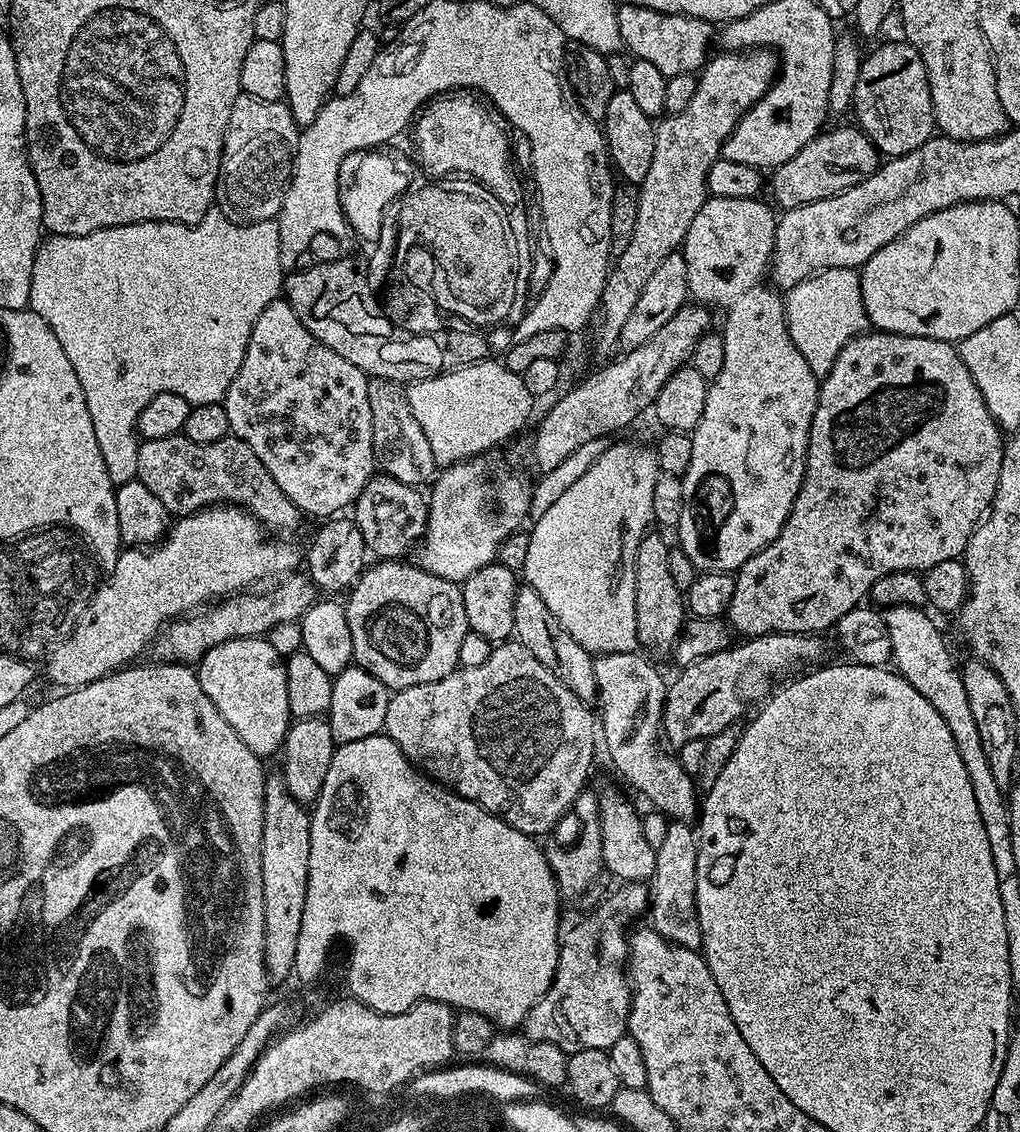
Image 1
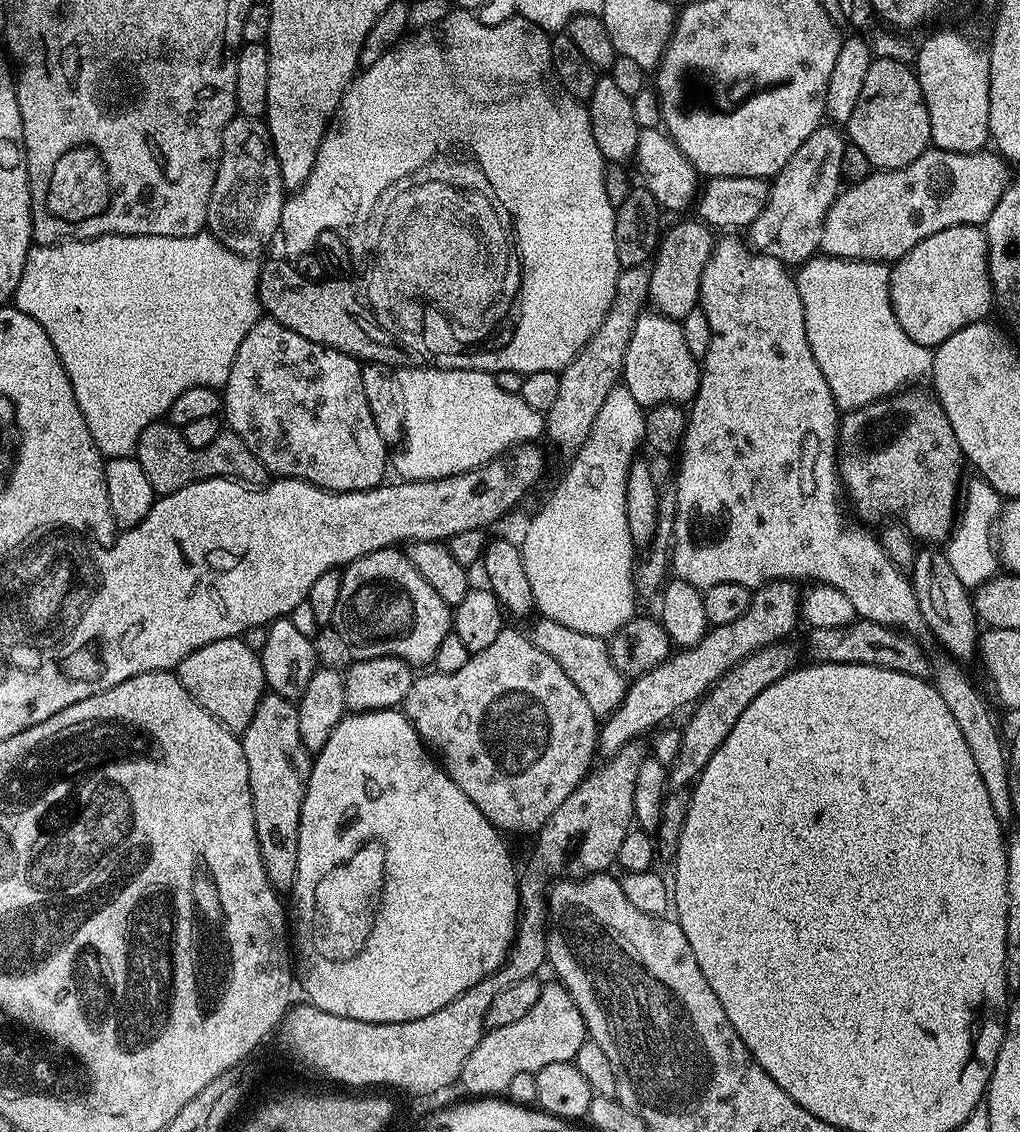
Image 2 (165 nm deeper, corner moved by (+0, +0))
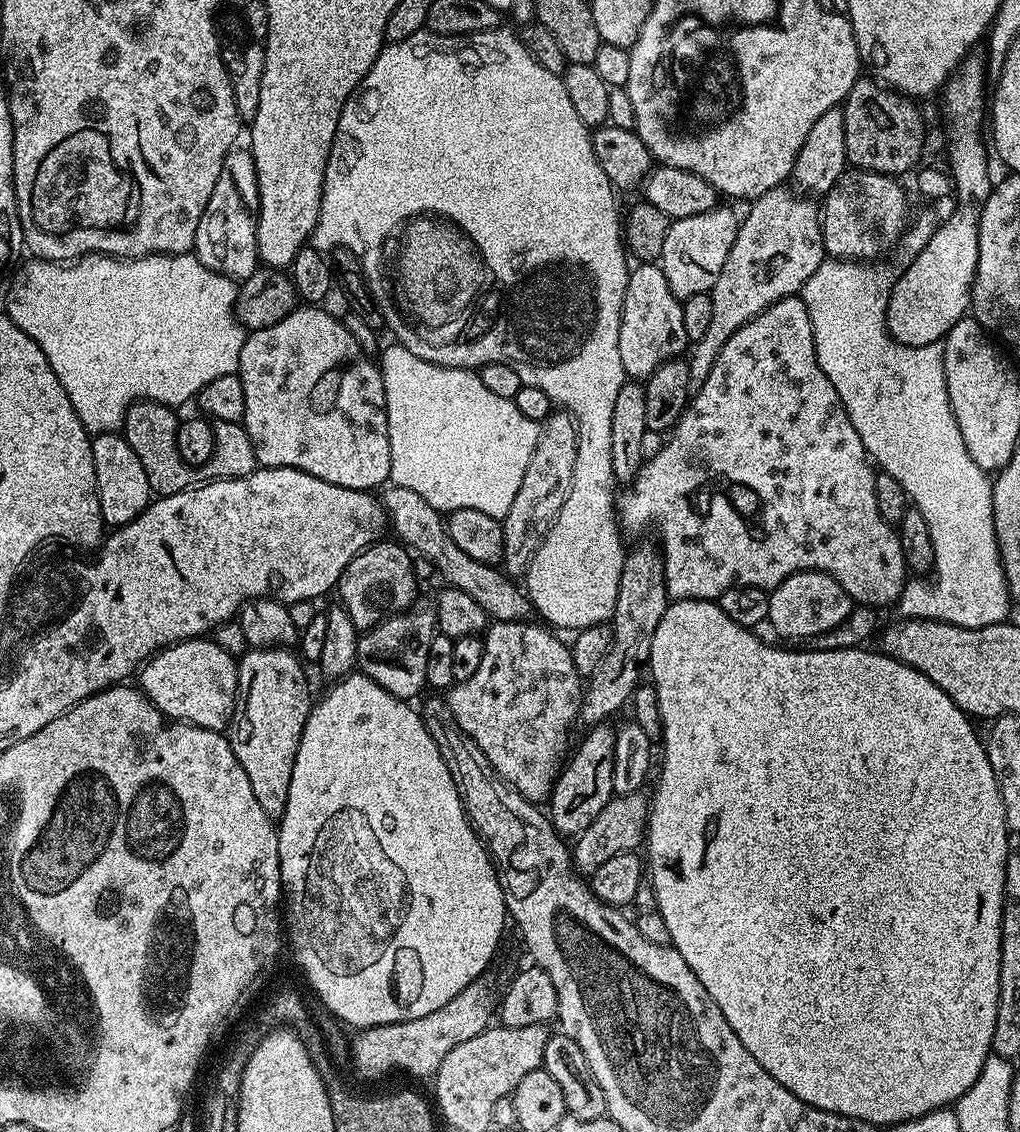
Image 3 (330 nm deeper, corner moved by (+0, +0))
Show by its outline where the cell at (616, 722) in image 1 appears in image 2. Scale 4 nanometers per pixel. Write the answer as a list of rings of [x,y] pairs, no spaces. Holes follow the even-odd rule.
[[[536,618],[531,621],[532,629],[527,629],[526,635],[542,654],[550,654],[562,670],[566,670],[566,678],[578,686],[578,694],[586,698],[586,706],[598,718],[606,718],[619,706],[624,697],[626,678],[614,666],[608,653],[605,637],[594,634],[582,634],[570,630],[570,626],[562,626],[562,622],[554,622],[547,618]]]

